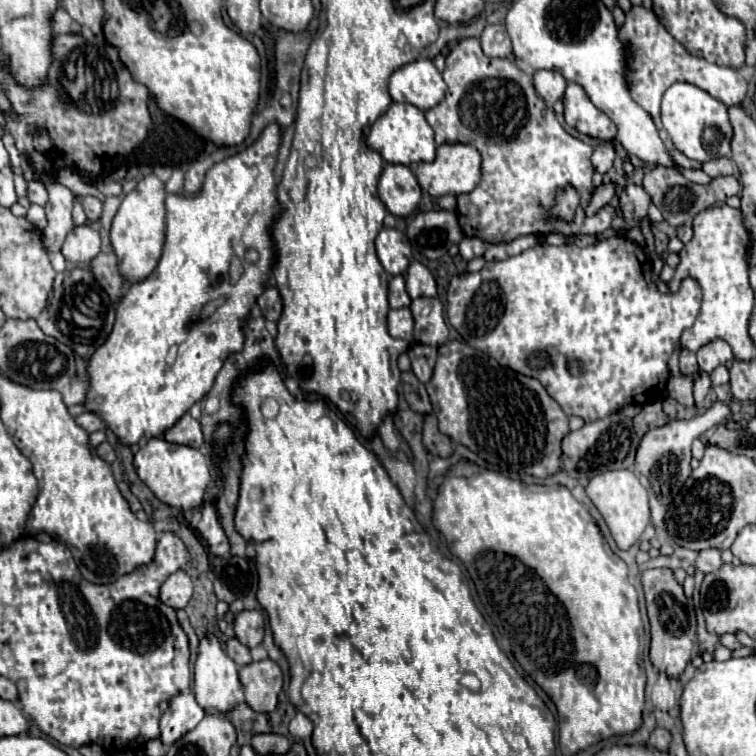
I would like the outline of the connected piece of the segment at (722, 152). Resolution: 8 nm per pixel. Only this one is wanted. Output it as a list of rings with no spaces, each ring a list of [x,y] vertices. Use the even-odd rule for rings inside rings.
[[[676,82],[666,90],[662,98],[662,124],[668,130],[674,148],[692,160],[708,162],[730,156],[732,124],[728,118],[728,108],[694,84]]]

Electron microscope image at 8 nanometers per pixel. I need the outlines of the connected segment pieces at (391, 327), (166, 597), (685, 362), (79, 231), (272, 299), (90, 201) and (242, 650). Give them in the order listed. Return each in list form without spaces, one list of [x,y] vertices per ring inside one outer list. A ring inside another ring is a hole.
[[[398,308],[388,312],[388,332],[394,338],[406,340],[408,344],[414,342],[414,320],[410,308]]]
[[[178,570],[160,586],[160,600],[174,610],[186,608],[192,598],[192,588],[190,576],[184,570]]]
[[[682,348],[680,350],[680,372],[682,374],[694,374],[698,372],[698,364],[696,364],[696,354]]]
[[[84,224],[76,226],[72,234],[68,234],[62,254],[68,262],[74,264],[90,264],[100,254],[100,234],[96,228]]]
[[[268,286],[264,290],[264,294],[258,298],[258,308],[262,310],[266,320],[278,322],[278,318],[282,314],[282,298],[280,298],[276,286]]]
[[[86,196],[86,198],[82,198],[82,206],[84,206],[84,212],[86,212],[88,220],[98,222],[98,218],[102,216],[102,202],[94,196]]]
[[[230,638],[230,640],[226,642],[226,654],[228,654],[238,666],[244,666],[244,664],[250,664],[250,662],[252,662],[250,650],[248,650],[244,644],[240,644],[236,638]]]

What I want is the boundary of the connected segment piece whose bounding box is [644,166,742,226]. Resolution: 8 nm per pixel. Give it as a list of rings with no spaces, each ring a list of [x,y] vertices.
[[[656,166],[654,170],[646,172],[644,190],[652,196],[652,202],[658,206],[664,220],[670,226],[680,226],[680,224],[690,222],[698,212],[702,212],[710,206],[716,206],[716,204],[724,204],[730,196],[736,196],[742,190],[742,186],[734,176],[720,176],[720,178],[714,178],[712,184],[708,184],[708,186],[698,186],[698,184],[686,180],[682,174],[678,174],[674,170]]]

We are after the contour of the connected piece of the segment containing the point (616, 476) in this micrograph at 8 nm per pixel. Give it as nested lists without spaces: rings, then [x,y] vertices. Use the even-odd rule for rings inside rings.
[[[620,468],[620,470],[606,470],[604,474],[598,474],[592,478],[592,482],[586,488],[588,498],[602,514],[604,522],[608,524],[612,538],[620,550],[628,550],[638,542],[644,528],[650,522],[650,508],[648,508],[648,492],[636,478],[634,468]]]

